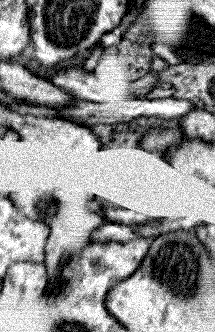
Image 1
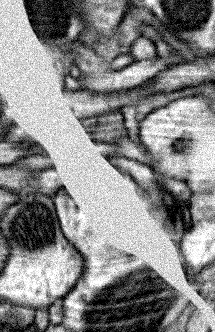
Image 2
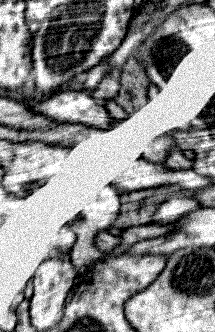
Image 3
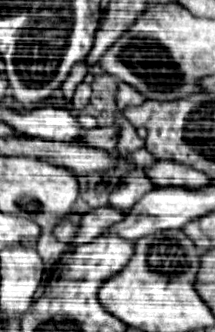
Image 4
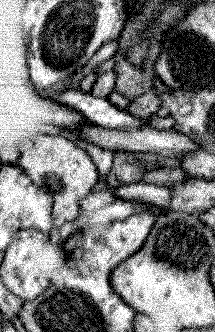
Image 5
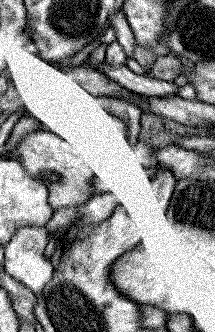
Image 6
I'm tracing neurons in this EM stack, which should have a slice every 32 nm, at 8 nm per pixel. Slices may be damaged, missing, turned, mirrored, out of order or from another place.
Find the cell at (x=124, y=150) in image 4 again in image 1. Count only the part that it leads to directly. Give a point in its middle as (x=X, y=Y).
(x=155, y=93)

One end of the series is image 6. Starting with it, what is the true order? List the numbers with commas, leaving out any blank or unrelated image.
6, 2, 5, 1, 3, 4

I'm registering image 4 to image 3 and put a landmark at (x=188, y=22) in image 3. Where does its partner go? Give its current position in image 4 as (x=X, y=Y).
(x=167, y=25)

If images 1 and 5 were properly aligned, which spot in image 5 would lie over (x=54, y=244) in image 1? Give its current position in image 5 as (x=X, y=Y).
(x=57, y=216)

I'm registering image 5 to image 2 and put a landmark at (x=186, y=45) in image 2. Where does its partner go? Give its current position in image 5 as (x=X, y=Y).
(x=61, y=86)

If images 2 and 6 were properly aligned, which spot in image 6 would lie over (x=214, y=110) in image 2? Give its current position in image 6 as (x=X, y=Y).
(x=14, y=145)

